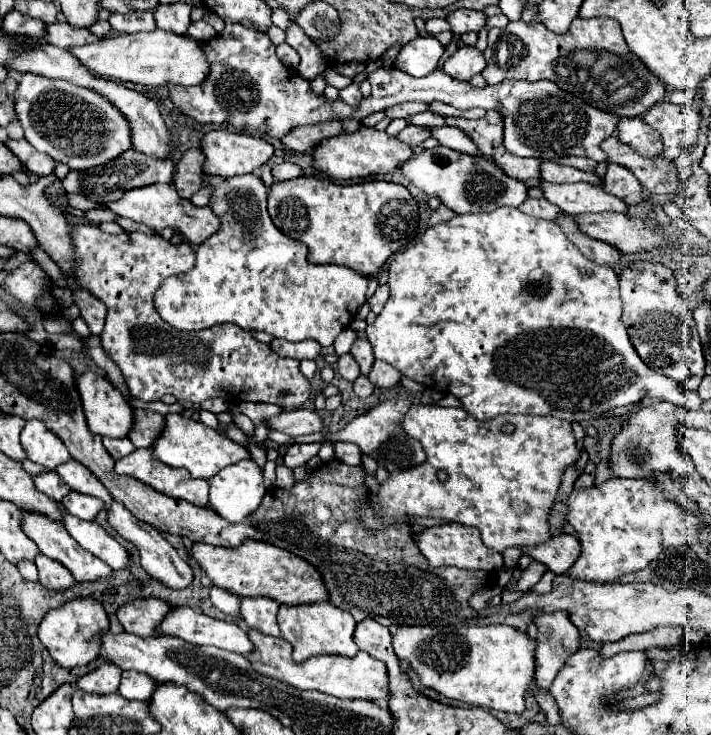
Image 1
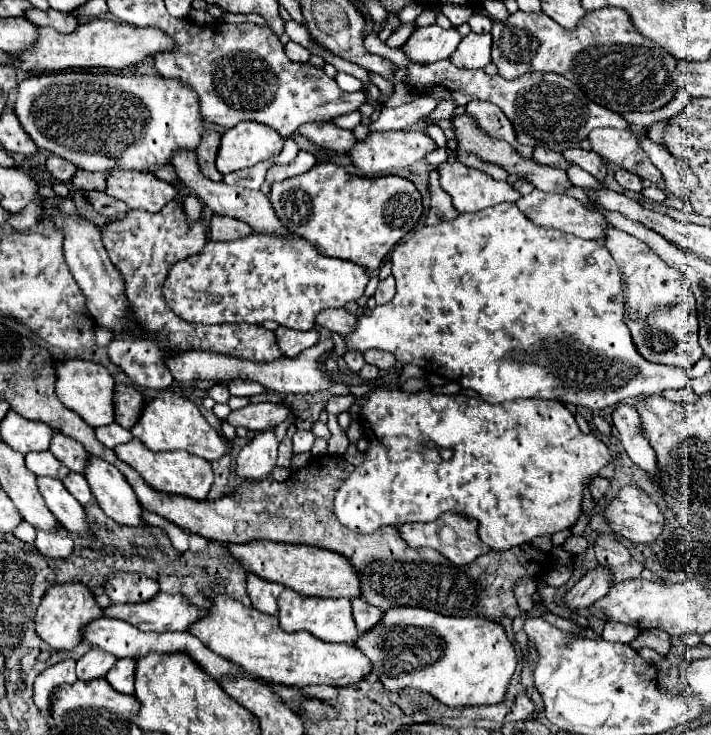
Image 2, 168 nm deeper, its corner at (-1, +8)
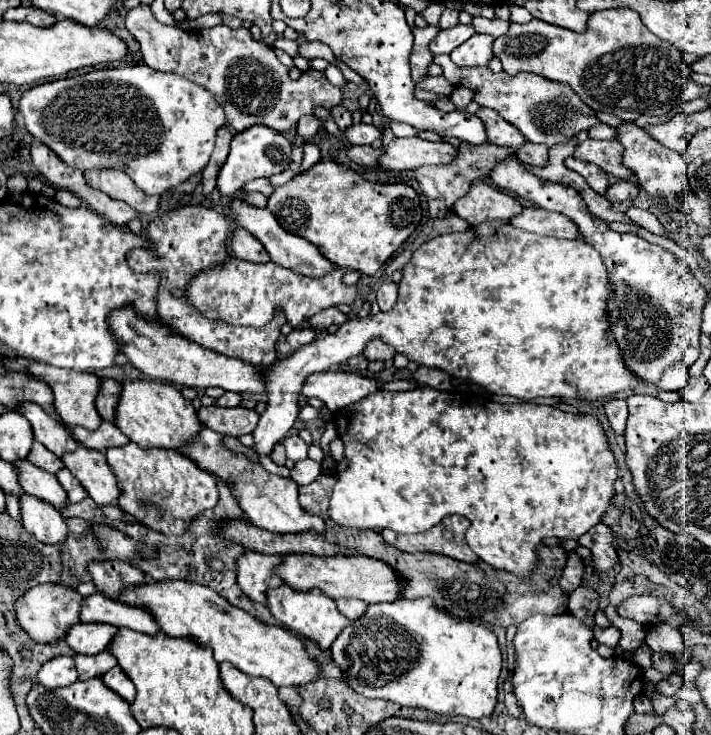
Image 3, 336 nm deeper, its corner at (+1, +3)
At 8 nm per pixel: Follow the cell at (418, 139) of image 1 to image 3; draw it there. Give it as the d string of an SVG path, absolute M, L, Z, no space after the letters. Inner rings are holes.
M456 87L454 93L452 93L452 103L458 109L466 109L466 105L472 103L472 99L474 99L474 91L468 89L468 87Z

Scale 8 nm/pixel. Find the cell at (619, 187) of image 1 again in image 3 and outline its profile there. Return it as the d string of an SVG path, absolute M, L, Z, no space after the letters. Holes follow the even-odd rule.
M618 181L618 183L608 187L606 199L608 201L626 201L626 199L634 201L638 197L638 191L640 189L638 189L636 183L632 183L632 181Z

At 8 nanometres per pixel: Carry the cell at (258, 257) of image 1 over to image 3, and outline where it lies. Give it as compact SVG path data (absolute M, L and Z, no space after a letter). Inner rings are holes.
M230 257L226 263L216 267L214 271L200 273L188 285L188 301L208 319L220 319L230 325L250 325L262 327L266 325L276 309L284 309L286 319L292 327L298 327L304 319L316 315L322 309L346 303L352 305L358 289L342 283L342 269L334 269L330 275L320 279L302 277L294 271L288 271L276 263L248 263L236 257Z

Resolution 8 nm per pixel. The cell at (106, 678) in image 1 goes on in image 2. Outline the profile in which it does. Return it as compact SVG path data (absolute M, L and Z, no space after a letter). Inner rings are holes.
M92 648L86 656L82 656L76 662L76 676L78 676L78 680L104 678L104 674L108 674L108 670L114 666L114 662L116 662L116 658L112 654Z

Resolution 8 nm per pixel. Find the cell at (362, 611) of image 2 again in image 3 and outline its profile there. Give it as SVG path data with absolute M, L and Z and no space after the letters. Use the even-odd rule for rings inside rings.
M336 599L336 607L340 609L340 613L344 613L350 621L354 619L360 619L360 615L364 615L364 609L366 609L366 603L360 601L360 599Z

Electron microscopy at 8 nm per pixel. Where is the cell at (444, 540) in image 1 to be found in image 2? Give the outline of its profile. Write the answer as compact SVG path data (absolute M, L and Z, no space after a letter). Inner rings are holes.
M442 514L438 520L430 522L430 524L404 524L400 526L400 536L412 546L412 548L434 548L440 554L444 554L450 562L462 566L462 564L470 564L472 560L476 560L480 554L488 554L490 548L478 538L478 522L460 514Z

